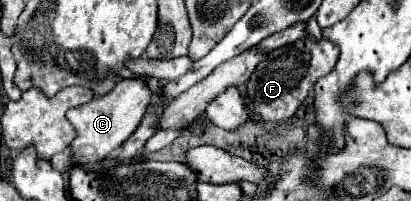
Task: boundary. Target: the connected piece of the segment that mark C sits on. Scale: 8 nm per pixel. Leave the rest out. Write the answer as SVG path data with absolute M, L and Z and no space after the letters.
M125 78L115 84L115 88L103 96L95 96L93 102L71 108L67 120L77 128L77 138L71 142L71 156L77 164L91 166L99 160L105 160L113 150L117 150L139 126L145 116L153 92L147 86L145 78Z

